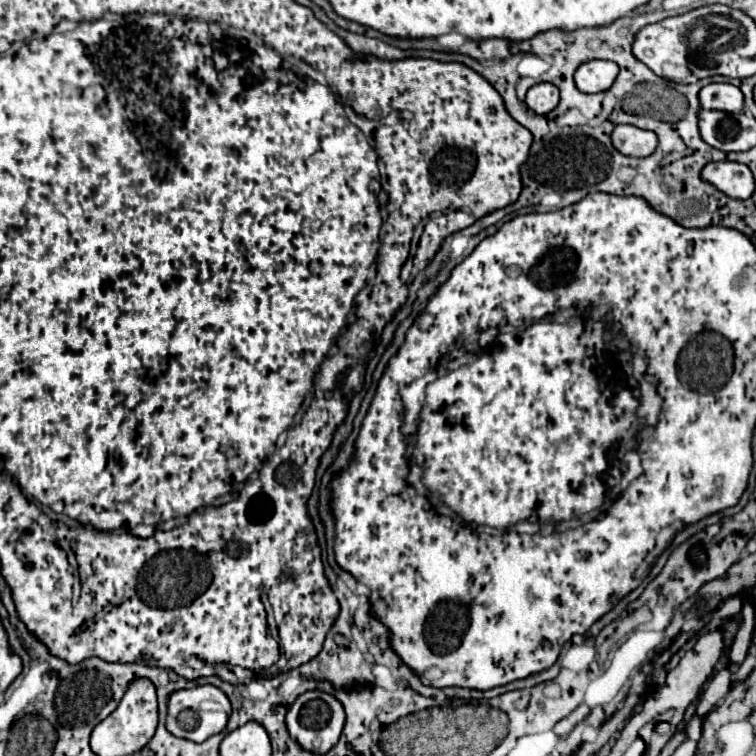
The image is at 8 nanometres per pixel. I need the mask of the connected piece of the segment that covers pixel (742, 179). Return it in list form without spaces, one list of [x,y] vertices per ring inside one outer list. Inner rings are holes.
[[[708,163],[702,169],[702,179],[732,199],[748,199],[754,193],[754,177],[750,169],[742,163]]]

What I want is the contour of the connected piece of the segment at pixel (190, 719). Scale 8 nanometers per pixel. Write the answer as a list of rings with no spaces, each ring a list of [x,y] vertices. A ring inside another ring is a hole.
[[[198,685],[198,687],[192,687],[192,689],[180,689],[180,691],[170,695],[166,729],[174,737],[182,737],[182,739],[190,739],[194,743],[202,743],[202,741],[220,733],[226,727],[230,711],[232,711],[232,707],[230,707],[228,697],[214,685]]]

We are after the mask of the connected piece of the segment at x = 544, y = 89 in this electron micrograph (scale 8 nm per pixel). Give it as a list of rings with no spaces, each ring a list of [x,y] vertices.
[[[538,83],[528,89],[524,103],[536,115],[548,115],[558,105],[558,99],[558,87],[554,87],[552,83]]]

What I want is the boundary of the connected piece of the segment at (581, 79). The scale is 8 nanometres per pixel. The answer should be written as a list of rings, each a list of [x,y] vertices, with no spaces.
[[[592,59],[576,69],[574,83],[582,93],[600,93],[612,87],[618,71],[620,69],[614,61]]]

